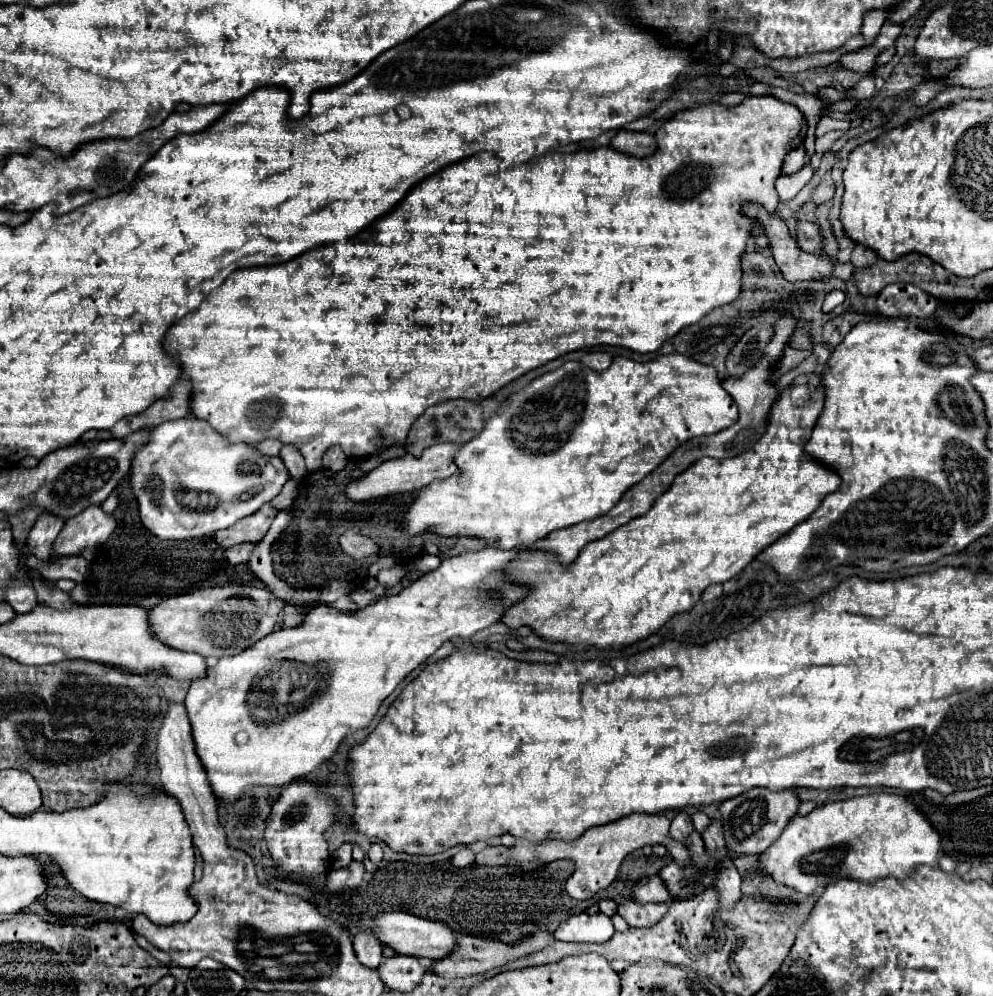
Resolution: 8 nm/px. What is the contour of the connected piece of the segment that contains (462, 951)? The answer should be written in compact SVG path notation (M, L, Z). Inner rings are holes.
M538 929L536 933L532 933L530 937L524 937L520 939L518 943L502 943L502 941L496 941L496 939L490 939L490 937L478 937L478 935L462 935L458 937L458 947L456 951L438 961L432 969L442 975L442 977L448 977L448 979L454 979L454 977L468 977L468 975L476 975L476 973L486 973L486 971L492 971L496 967L502 967L514 959L520 959L520 957L526 957L530 953L536 953L536 951L542 951L546 949L548 945L552 945L554 941L554 933L548 931L548 929Z

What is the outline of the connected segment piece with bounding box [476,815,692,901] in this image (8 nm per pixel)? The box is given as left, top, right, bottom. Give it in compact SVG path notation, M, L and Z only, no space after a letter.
M628 815L622 817L614 823L608 825L600 825L600 827L592 827L588 831L584 831L578 839L574 841L562 841L562 839L550 839L550 841L542 841L542 843L530 843L526 839L516 839L514 847L504 847L504 845L494 845L494 847L486 847L482 851L476 853L476 863L478 865L510 865L510 863L552 863L558 859L570 859L574 861L574 873L568 879L568 893L570 897L584 901L594 897L598 891L602 891L609 887L617 878L619 867L623 859L644 847L644 845L654 845L654 843L662 843L668 847L670 855L674 857L674 861L682 867L686 867L688 863L692 863L692 855L690 851L682 845L670 839L668 835L668 827L670 827L670 819L666 815Z

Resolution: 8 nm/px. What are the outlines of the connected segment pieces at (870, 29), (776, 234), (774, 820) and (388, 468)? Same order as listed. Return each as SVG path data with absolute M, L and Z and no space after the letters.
M876 10L868 13L868 17L864 19L864 29L862 29L862 35L864 35L864 39L866 39L866 45L872 45L872 43L874 43L874 37L878 35L880 27L884 25L888 13L889 10Z
M746 205L744 213L748 217L756 217L766 229L766 237L770 239L776 265L788 281L832 277L834 261L826 255L816 257L802 251L798 247L798 241L788 233L784 221L776 213L764 213L764 209L760 209L758 205Z
M764 787L750 789L734 799L728 799L720 805L722 825L724 825L724 839L730 851L746 853L746 855L760 855L764 853L784 831L788 821L796 815L800 805L798 793L792 789L784 791L770 791Z
M448 441L448 443L436 443L428 449L424 449L424 453L420 457L414 457L414 455L404 455L400 459L390 459L390 461L384 461L382 465L378 465L376 469L372 469L366 477L358 479L358 481L352 481L348 487L346 487L346 495L352 499L352 501L370 501L374 497L384 497L384 495L394 495L394 493L406 493L406 491L418 491L418 489L424 489L428 487L432 481L438 481L438 479L448 479L452 475L458 475L460 469L458 465L454 463L454 455L458 451L458 445Z

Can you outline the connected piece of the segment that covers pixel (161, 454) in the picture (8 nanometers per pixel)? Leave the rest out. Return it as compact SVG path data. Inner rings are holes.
M182 417L158 425L150 441L132 461L132 489L138 499L140 521L160 539L214 535L272 501L288 477L288 469L280 457L266 459L266 455L248 443L230 443L228 437L198 417ZM180 489L210 493L216 505L202 511L188 509L174 497L174 491Z

